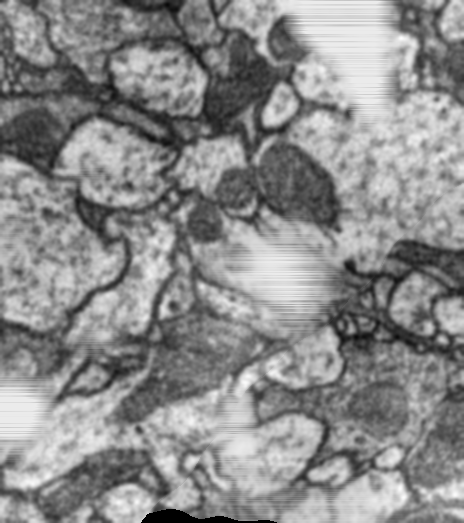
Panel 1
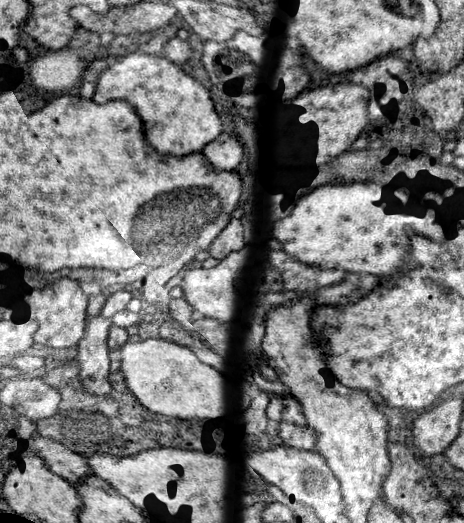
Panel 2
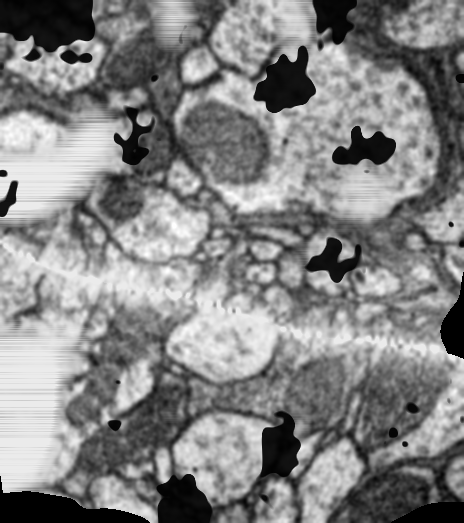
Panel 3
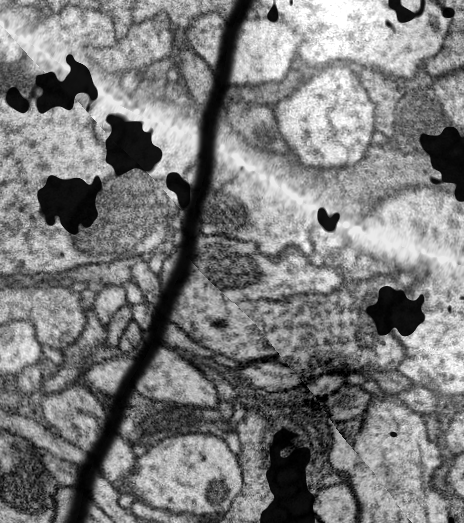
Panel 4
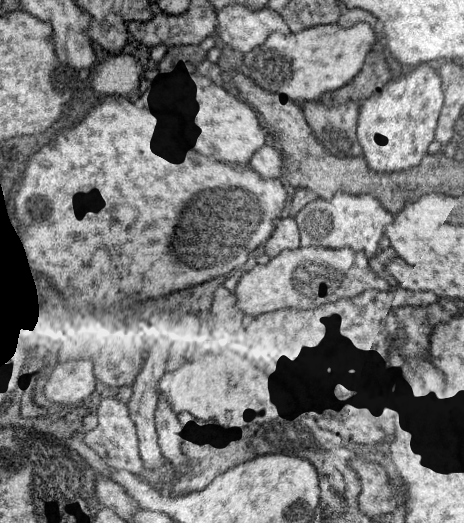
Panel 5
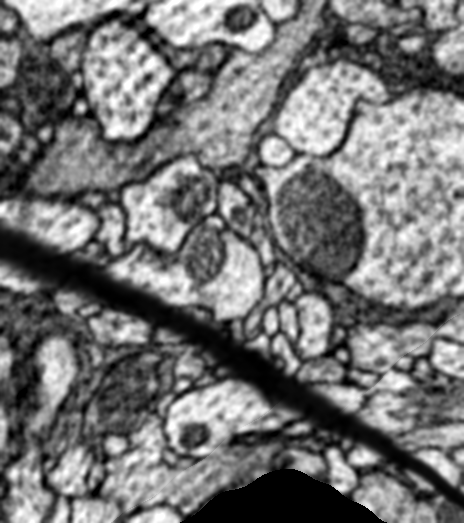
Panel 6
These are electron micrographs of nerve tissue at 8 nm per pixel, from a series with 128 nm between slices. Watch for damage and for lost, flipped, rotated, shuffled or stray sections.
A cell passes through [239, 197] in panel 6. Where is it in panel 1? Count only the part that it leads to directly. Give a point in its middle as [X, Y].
[281, 226]

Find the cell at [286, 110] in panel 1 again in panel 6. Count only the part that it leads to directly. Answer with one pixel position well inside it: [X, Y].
[273, 152]

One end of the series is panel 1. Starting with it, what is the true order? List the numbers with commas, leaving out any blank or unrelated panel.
1, 3, 2, 5, 4, 6

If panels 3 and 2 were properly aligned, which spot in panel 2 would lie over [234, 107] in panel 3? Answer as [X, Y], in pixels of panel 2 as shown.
[187, 185]

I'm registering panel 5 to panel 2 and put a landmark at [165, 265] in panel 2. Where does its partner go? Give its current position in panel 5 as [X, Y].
[224, 261]

